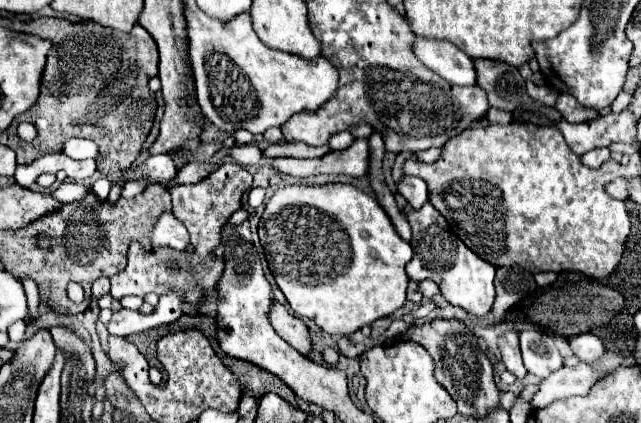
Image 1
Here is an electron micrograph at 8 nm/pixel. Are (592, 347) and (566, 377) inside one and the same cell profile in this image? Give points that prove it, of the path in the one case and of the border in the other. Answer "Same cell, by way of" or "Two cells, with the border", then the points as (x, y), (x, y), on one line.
Two cells, with the border (580, 362), (595, 365), (605, 355), (607, 346)

